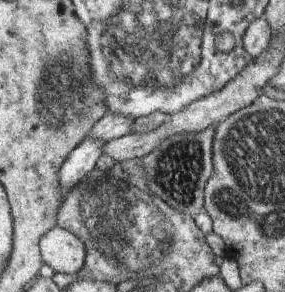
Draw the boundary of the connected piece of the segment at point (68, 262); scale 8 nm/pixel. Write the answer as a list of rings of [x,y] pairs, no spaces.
[[[57,224],[42,237],[41,253],[55,272],[76,276],[85,266],[87,246],[78,235]]]

